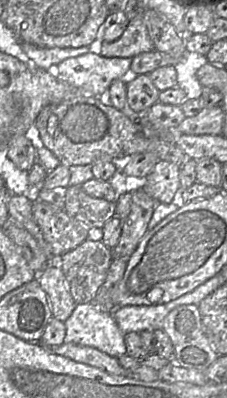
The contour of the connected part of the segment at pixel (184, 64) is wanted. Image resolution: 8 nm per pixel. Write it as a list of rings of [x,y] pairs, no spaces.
[[[186,52],[174,65],[177,72],[177,87],[181,88],[187,99],[199,99],[203,87],[197,79],[197,71],[208,60],[205,55],[195,52]]]

